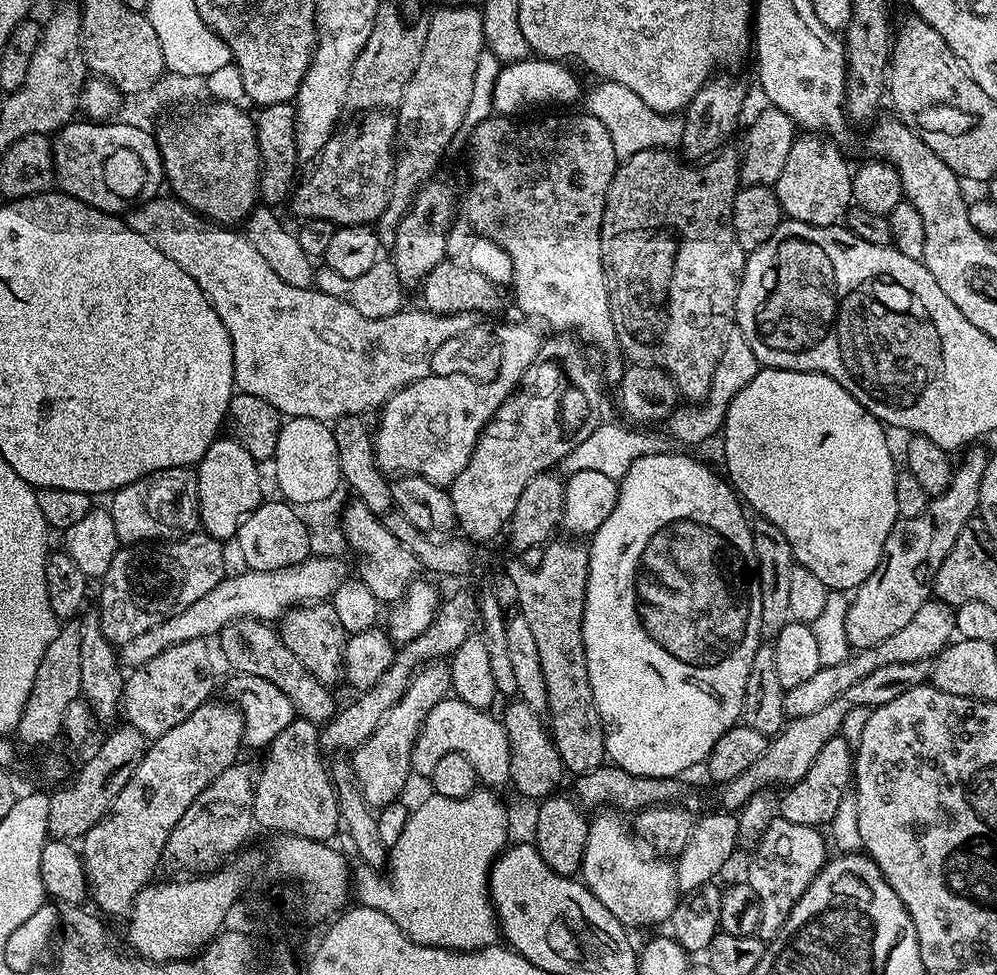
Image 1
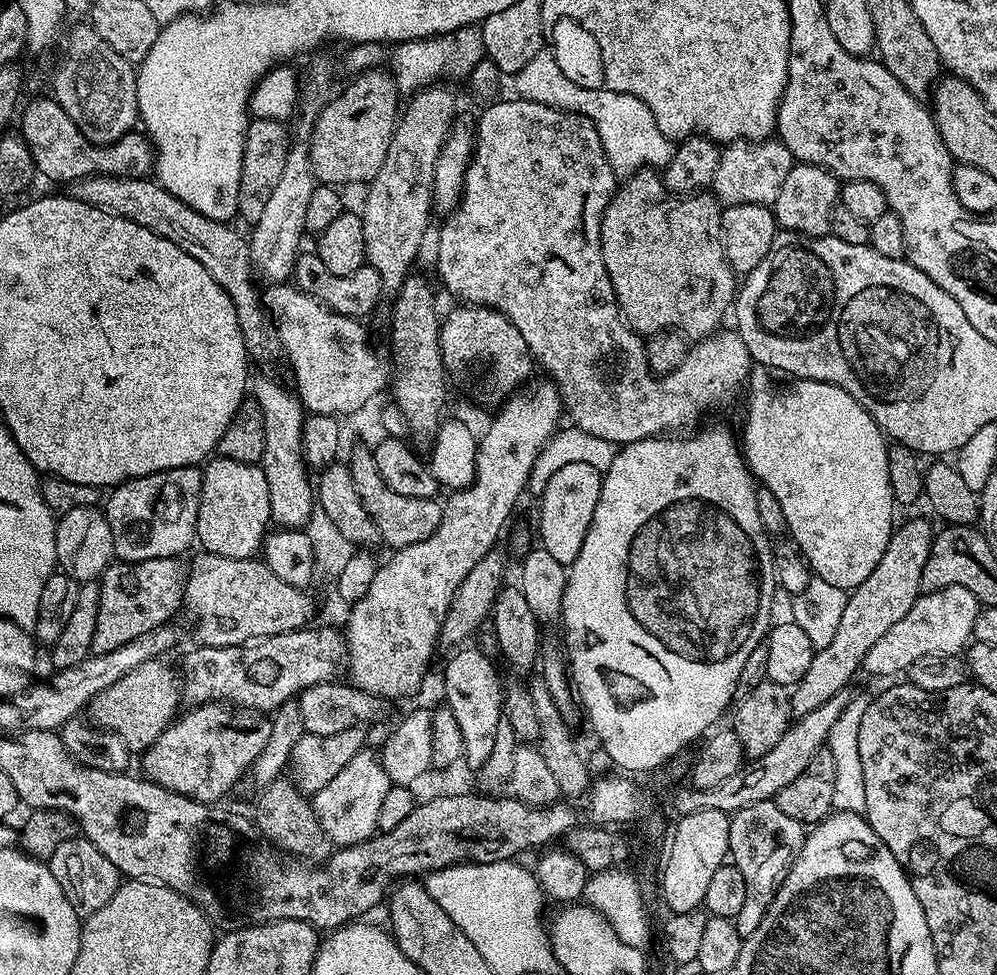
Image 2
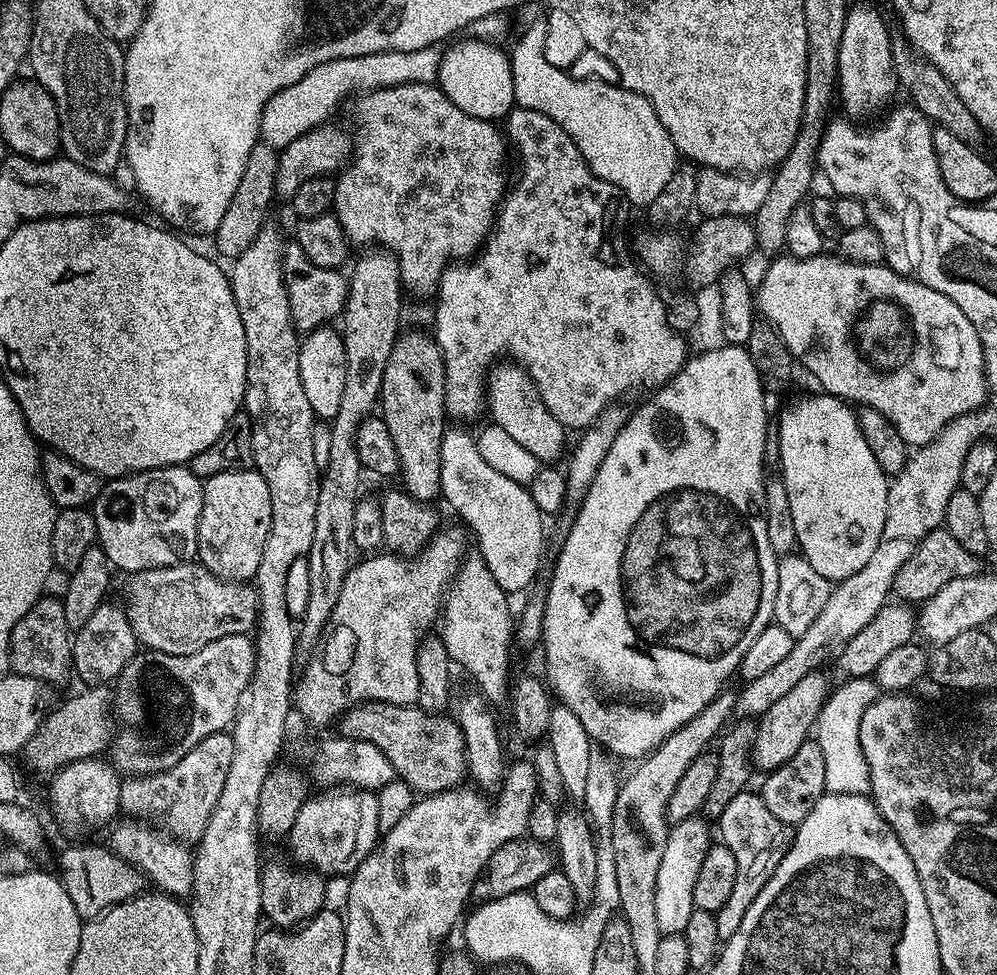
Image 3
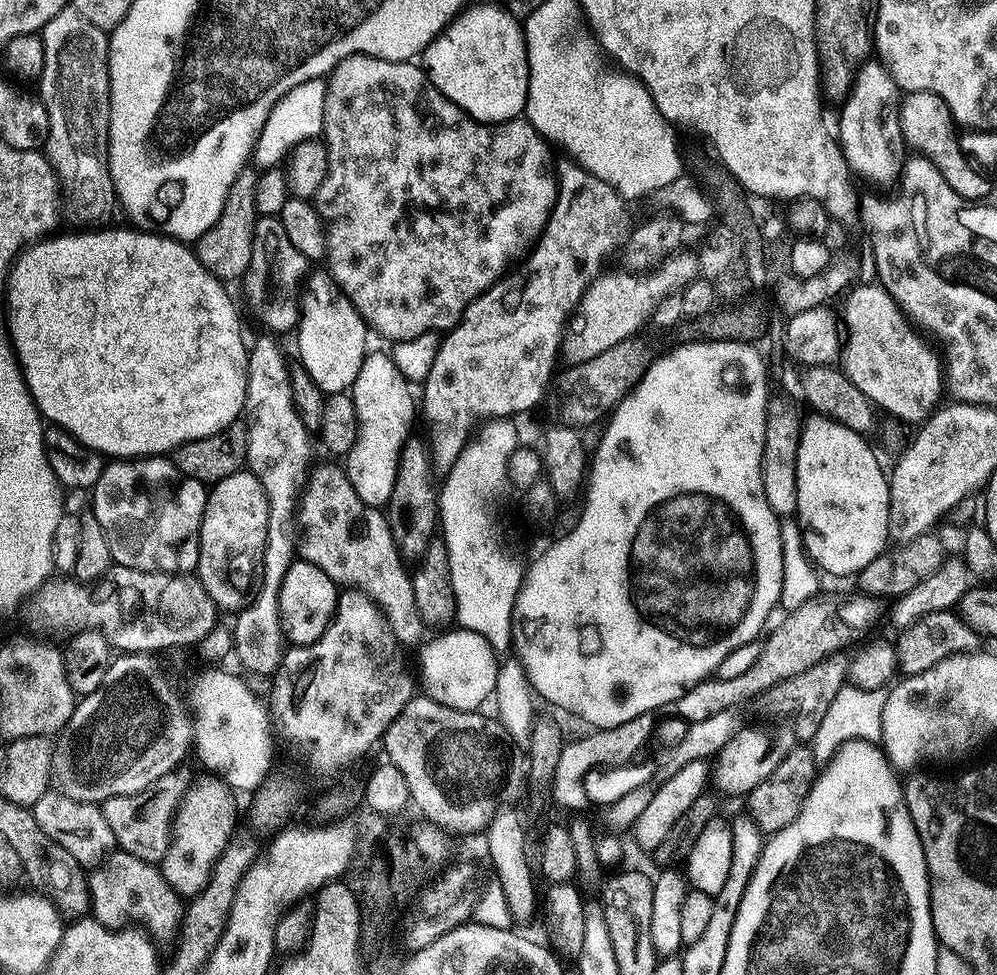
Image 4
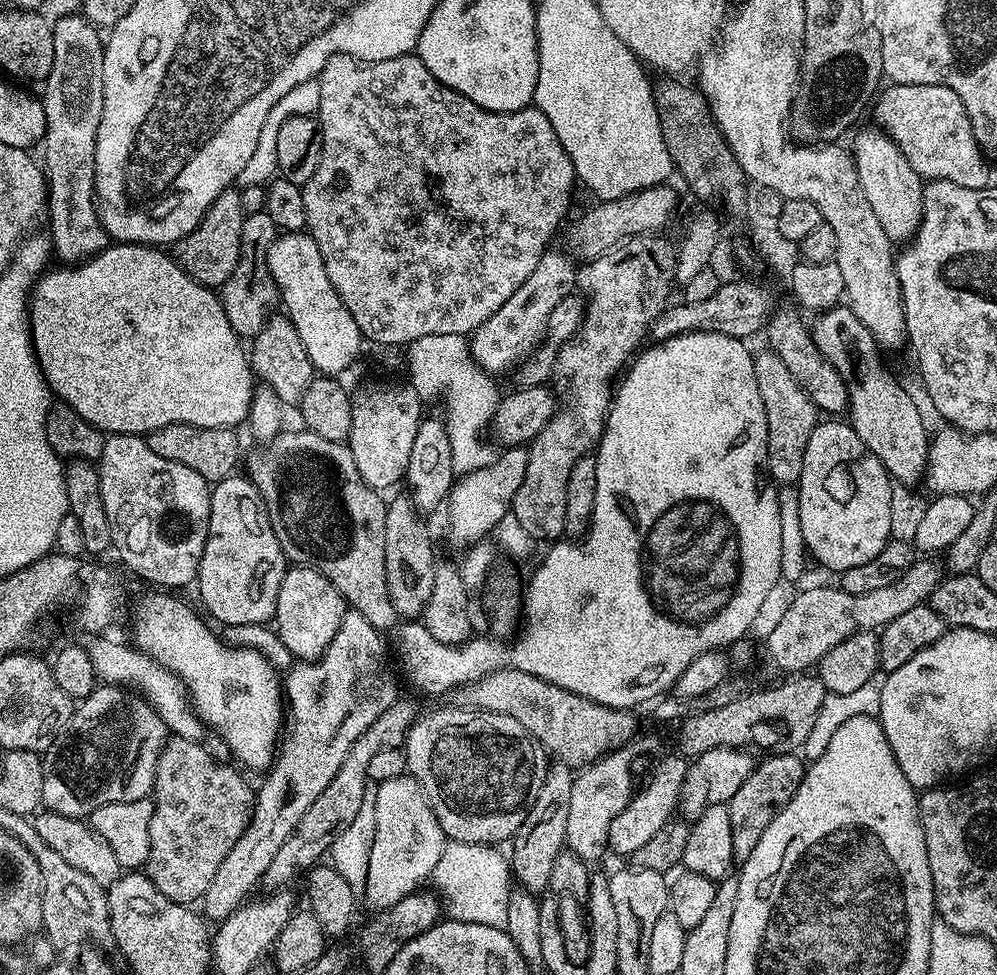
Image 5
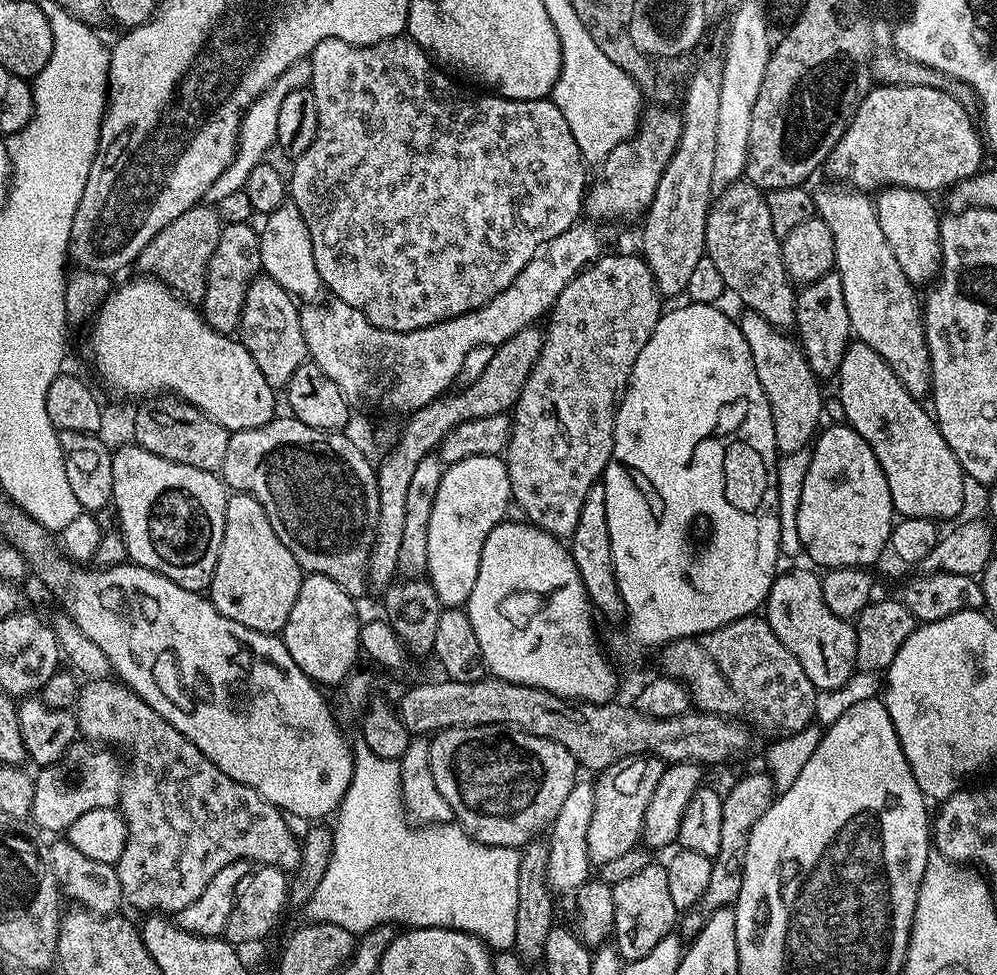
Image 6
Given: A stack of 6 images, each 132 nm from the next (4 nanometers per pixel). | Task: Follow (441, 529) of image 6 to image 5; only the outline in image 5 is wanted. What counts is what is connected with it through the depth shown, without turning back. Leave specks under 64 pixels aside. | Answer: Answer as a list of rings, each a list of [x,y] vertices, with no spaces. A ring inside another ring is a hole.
[[[505,447],[484,471],[465,475],[453,483],[452,492],[446,501],[446,513],[448,540],[454,547],[464,550],[487,537],[484,535],[488,532],[488,512],[504,514],[511,509],[514,494],[518,486],[522,486],[522,478],[526,478],[527,465],[527,447]]]

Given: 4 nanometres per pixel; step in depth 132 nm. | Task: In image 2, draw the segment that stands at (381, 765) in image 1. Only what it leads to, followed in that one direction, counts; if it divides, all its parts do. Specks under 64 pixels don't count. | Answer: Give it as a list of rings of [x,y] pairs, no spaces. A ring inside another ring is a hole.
[[[365,750],[354,754],[354,758],[350,758],[350,762],[346,762],[343,770],[328,785],[322,786],[322,790],[315,792],[311,797],[312,809],[316,812],[317,822],[322,826],[322,830],[326,830],[333,845],[357,844],[377,835],[378,809],[381,808],[383,800],[386,799],[386,790],[390,790],[392,785],[391,778],[380,765],[379,755],[375,751]]]

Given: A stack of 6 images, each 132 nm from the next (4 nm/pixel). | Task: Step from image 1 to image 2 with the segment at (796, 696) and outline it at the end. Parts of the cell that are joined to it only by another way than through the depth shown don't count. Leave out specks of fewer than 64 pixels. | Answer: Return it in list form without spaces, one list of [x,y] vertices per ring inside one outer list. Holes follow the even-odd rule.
[[[946,586],[942,590],[924,592],[910,606],[910,614],[902,618],[895,626],[890,626],[870,650],[866,650],[862,668],[872,676],[896,676],[907,673],[911,664],[918,662],[926,654],[954,656],[963,653],[972,640],[974,618],[981,610],[980,599],[966,586]]]

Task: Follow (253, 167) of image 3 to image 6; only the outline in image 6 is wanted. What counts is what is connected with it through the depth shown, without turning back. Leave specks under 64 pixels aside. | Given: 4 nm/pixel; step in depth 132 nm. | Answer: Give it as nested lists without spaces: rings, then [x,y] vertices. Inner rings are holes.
[[[207,202],[196,204],[190,210],[186,210],[186,214],[178,214],[178,218],[174,218],[174,222],[170,222],[170,226],[162,226],[162,230],[158,234],[154,234],[154,238],[150,238],[150,242],[136,257],[135,267],[140,267],[141,273],[163,280],[173,292],[179,294],[185,301],[203,301],[208,285],[208,263],[220,241],[221,227],[220,215],[213,205]]]

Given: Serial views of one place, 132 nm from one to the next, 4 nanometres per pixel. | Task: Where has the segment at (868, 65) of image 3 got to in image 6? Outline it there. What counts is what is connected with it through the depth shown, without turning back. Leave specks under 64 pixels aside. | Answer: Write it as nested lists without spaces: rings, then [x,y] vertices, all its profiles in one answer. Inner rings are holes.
[[[890,187],[883,189],[874,200],[878,226],[882,226],[882,234],[886,234],[886,242],[894,253],[894,258],[898,258],[902,274],[906,274],[906,278],[913,286],[921,286],[920,284],[924,283],[927,285],[940,275],[942,216],[941,213],[936,213],[932,200],[933,197],[926,192],[919,192],[913,188]]]

